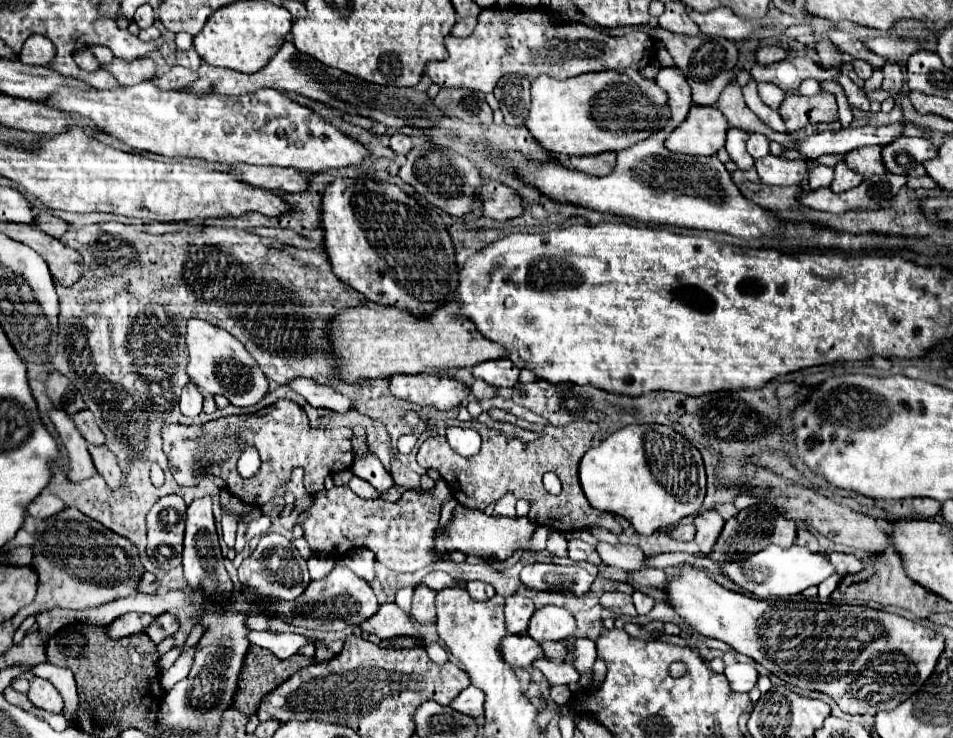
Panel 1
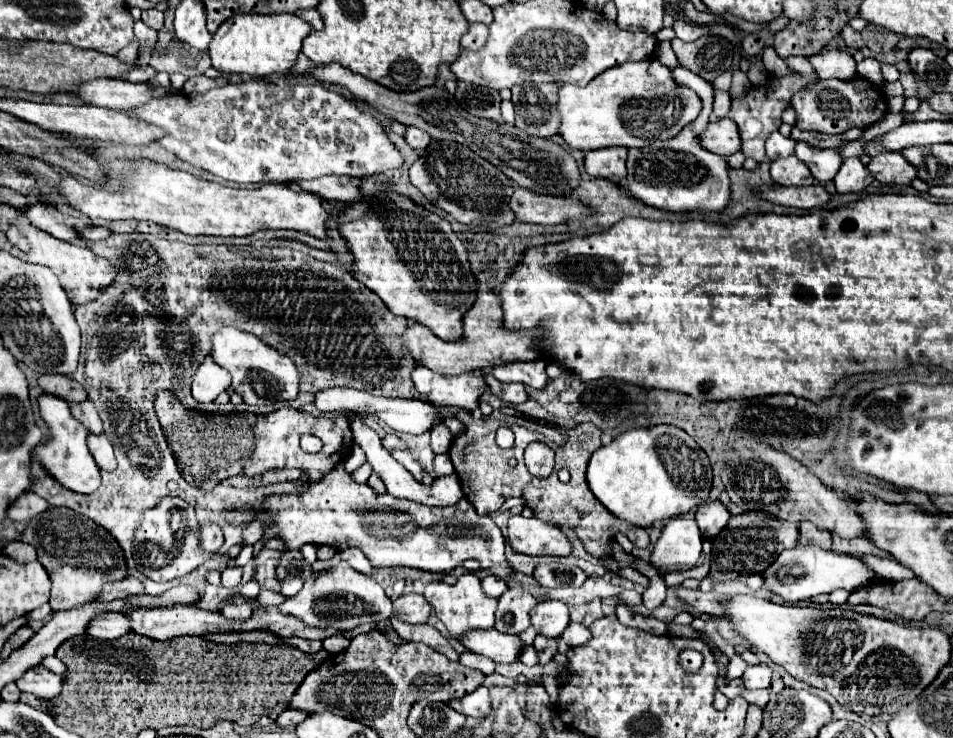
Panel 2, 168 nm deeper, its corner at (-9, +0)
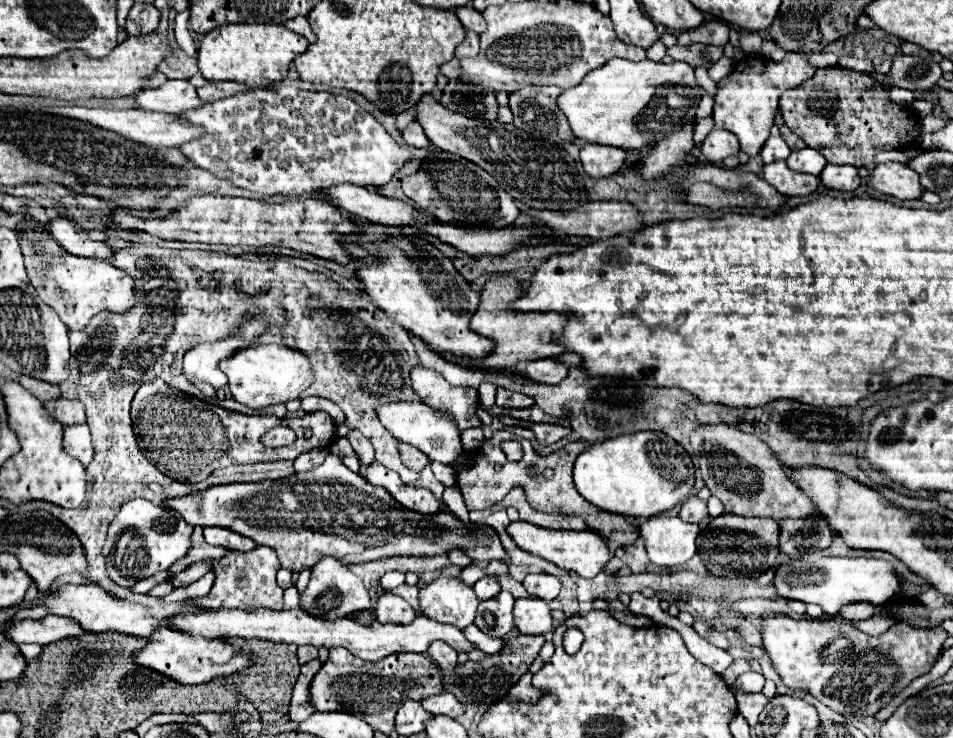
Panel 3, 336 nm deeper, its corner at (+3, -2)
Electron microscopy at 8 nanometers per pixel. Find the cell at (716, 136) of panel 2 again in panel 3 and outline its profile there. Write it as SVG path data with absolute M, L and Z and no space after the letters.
M716 128L706 136L700 148L700 154L712 164L720 164L726 156L736 156L738 152L740 152L738 138L728 130L716 130Z

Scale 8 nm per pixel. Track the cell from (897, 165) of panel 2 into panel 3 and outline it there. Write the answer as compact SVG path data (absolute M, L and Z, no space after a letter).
M896 162L878 164L876 170L870 174L870 186L900 200L916 200L924 192L918 174L910 166Z

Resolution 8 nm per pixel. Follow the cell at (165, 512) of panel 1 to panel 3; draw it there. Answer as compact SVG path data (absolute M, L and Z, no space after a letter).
M144 498L130 500L112 520L112 526L108 528L108 536L104 542L102 554L108 578L118 586L130 588L138 580L166 570L170 564L186 556L190 548L190 534L192 526L188 526L184 518L176 514L176 510L168 510Z

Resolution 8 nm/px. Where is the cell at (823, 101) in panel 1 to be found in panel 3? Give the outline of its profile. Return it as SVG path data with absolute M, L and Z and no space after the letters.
M840 66L820 68L796 90L786 90L780 98L780 112L786 126L798 134L808 148L818 150L832 164L850 164L872 172L874 156L880 150L902 150L918 144L920 116L912 120L906 106L894 104L882 82L868 74Z

